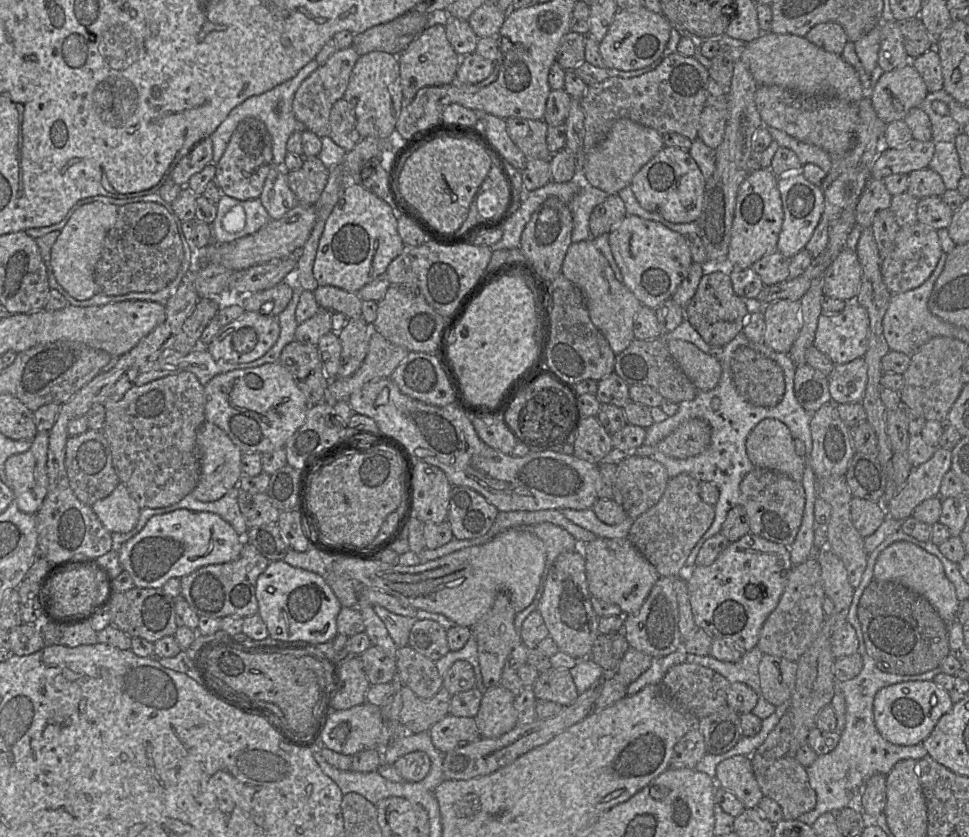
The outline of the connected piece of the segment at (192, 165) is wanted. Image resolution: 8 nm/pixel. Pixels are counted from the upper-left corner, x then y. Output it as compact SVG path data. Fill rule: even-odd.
M208 137L197 143L181 158L172 170L170 179L180 186L187 186L190 177L211 163L212 157L213 146L211 138Z

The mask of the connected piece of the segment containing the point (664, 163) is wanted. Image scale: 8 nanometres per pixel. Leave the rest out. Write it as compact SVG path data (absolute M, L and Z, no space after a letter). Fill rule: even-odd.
M664 146L634 175L630 186L645 210L656 212L671 223L690 223L701 214L705 184L706 180L689 150Z

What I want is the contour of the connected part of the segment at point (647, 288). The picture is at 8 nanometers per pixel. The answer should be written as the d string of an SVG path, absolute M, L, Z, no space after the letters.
M626 213L608 235L623 284L644 306L655 309L664 300L671 298L689 273L692 257L687 237L659 222Z

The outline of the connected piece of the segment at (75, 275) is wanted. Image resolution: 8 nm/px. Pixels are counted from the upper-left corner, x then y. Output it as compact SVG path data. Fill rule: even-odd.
M92 201L78 207L51 249L50 263L57 282L76 300L87 300L97 293L94 270L101 256L105 237L117 220L118 206L100 201Z

